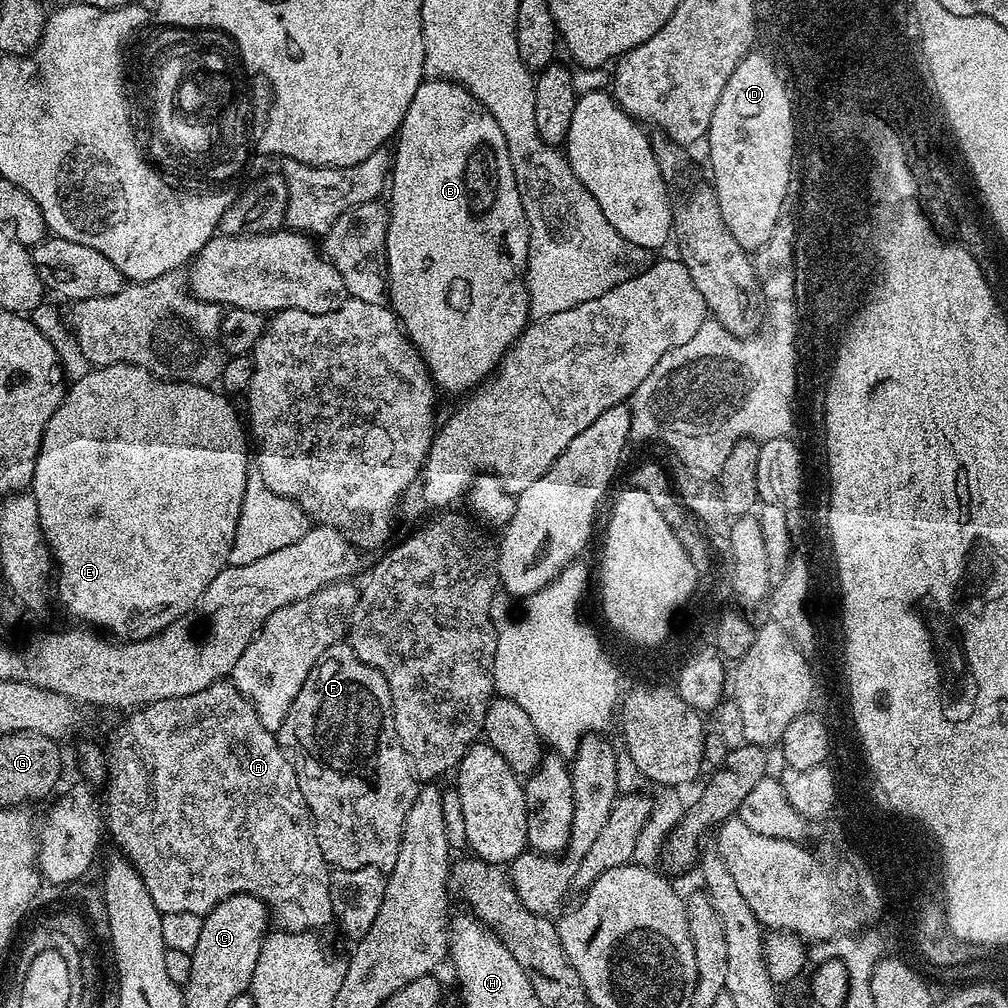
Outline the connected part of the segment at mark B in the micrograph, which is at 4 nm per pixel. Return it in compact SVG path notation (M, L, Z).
M439 78L425 79L418 86L410 106L406 110L400 131L395 137L394 159L391 161L390 192L392 204L387 205L388 233L386 234L386 254L388 255L388 294L387 303L400 320L400 325L408 334L412 345L420 351L428 371L432 374L432 383L441 393L464 392L468 394L484 383L500 365L500 360L512 344L523 334L530 323L528 311L528 223L522 210L522 198L510 166L510 154L506 150L506 138L502 138L502 126L485 112L484 107L476 101L466 88L454 80Z

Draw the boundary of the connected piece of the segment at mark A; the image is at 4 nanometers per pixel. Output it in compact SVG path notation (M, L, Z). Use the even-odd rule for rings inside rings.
M227 679L213 680L206 690L198 690L194 694L186 694L182 698L170 698L162 702L146 704L137 708L124 720L124 725L116 732L112 740L112 753L107 753L108 804L106 800L106 832L119 851L138 870L142 882L146 882L146 890L150 890L150 898L154 898L154 906L158 906L161 914L205 914L217 908L226 898L231 896L253 896L268 905L271 919L277 929L286 932L315 933L316 928L324 928L333 923L332 903L330 902L330 882L332 872L322 854L322 846L318 846L316 824L312 820L310 810L306 806L306 798L302 798L298 769L283 748L279 739L258 718L252 703L236 689L235 684Z

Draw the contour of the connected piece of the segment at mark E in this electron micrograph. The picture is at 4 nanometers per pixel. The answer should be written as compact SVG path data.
M111 364L105 368L93 367L81 380L75 381L67 389L64 400L58 406L58 410L54 410L54 414L50 418L50 422L44 431L44 437L40 443L40 453L36 456L36 465L34 466L34 474L32 475L32 483L30 491L34 502L38 502L38 518L40 519L40 529L44 531L44 541L48 543L48 551L51 559L54 561L54 592L60 595L60 604L73 616L73 621L85 620L85 625L91 626L93 629L101 630L105 628L113 637L119 638L121 641L129 640L145 640L148 636L158 634L166 626L176 622L179 616L185 616L187 612L191 612L192 607L202 598L202 594L206 590L206 586L210 586L210 582L214 582L214 578L218 578L221 570L229 567L228 559L230 558L230 550L236 541L236 531L238 530L238 518L242 510L242 502L246 494L246 482L248 481L248 473L250 471L250 440L246 435L246 424L236 413L236 408L231 404L229 397L223 391L217 390L215 387L203 388L199 382L190 384L182 384L179 380L161 380L153 372L148 372L144 368L139 368L137 364Z

